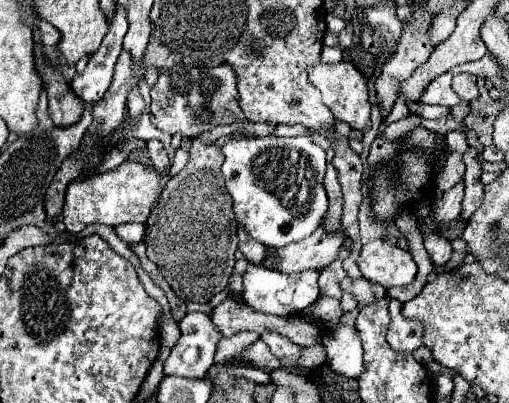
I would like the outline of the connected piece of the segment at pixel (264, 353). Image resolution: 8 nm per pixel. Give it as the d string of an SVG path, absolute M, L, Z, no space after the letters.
M259 338L257 342L253 342L251 346L247 346L237 358L239 358L239 360L245 358L247 362L251 362L253 366L257 366L257 368L261 368L261 370L265 370L265 372L275 370L275 368L283 368L281 362L271 354L269 346L267 346L261 338Z

